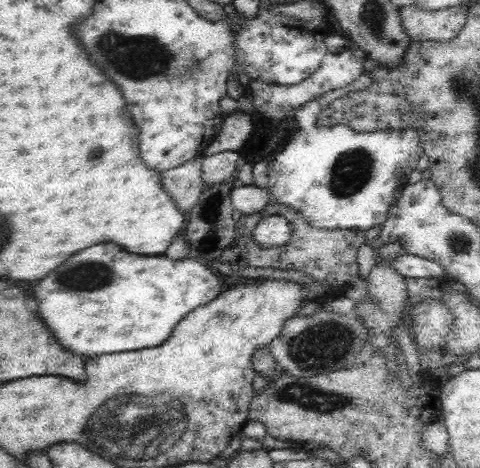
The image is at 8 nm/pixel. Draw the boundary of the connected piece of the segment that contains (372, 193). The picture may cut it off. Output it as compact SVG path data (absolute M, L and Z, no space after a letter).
M361 71L360 78L352 84L328 90L298 108L291 115L294 122L297 122L297 129L292 130L288 142L268 165L267 188L274 201L296 208L306 218L306 222L316 228L365 231L380 226L392 210L390 202L395 199L396 192L408 183L410 173L416 170L418 160L425 154L419 134L414 129L354 132L347 125L333 124L332 128L324 128L318 124L319 114L327 105L332 104L333 100L345 97L352 91L362 91L372 83L371 72Z

